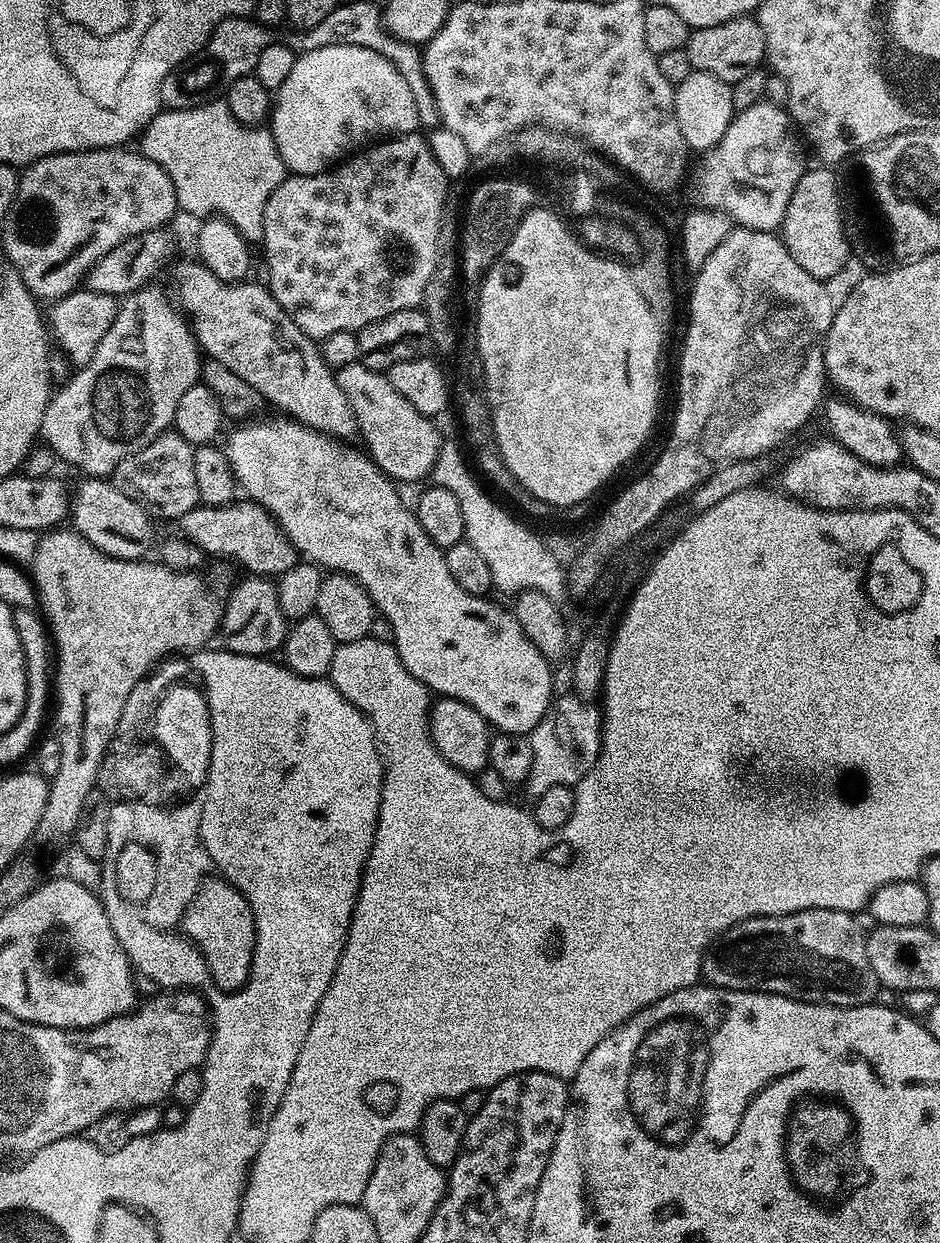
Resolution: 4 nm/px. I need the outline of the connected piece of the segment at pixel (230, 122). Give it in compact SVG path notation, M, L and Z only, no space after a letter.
M214 98L209 104L194 106L193 108L164 108L144 127L144 131L140 133L138 137L138 148L146 158L150 158L150 162L158 162L158 166L162 166L162 170L166 170L166 174L170 174L170 182L174 182L176 203L181 213L189 212L192 216L200 216L199 218L211 217L213 214L217 217L224 217L241 232L247 241L263 241L262 214L266 214L266 202L270 198L270 194L274 194L274 190L278 190L278 186L284 181L286 175L284 159L278 154L278 146L274 142L271 131L267 127L249 126L238 122L238 118L234 118L234 114L228 109L227 103L223 99Z

